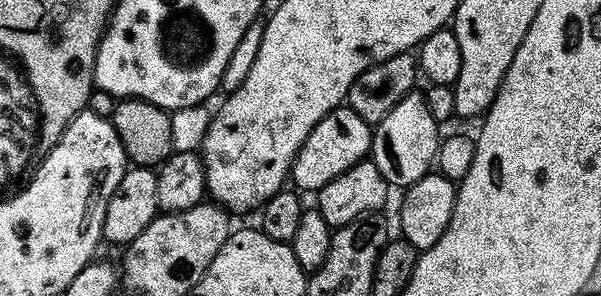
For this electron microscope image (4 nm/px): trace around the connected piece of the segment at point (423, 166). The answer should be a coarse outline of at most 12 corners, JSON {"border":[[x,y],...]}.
{"border":[[421,91],[372,132],[370,156],[405,190],[435,167],[440,135]]}

